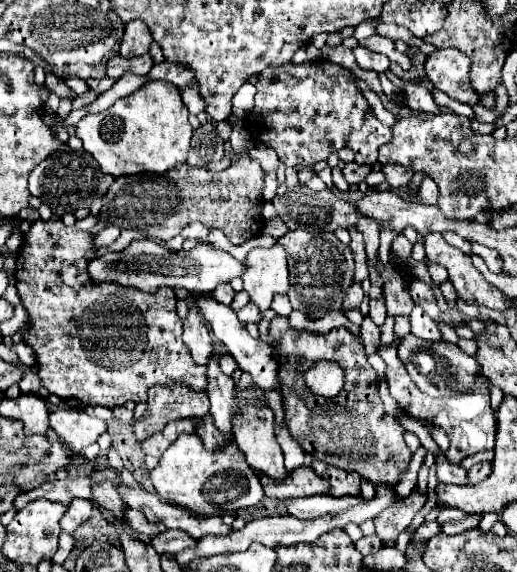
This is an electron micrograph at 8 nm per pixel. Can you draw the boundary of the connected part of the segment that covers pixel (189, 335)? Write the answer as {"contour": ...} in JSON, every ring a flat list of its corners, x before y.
{"contour":[[189,308,183,320,183,342,189,346,191,356,199,366,209,362,209,358,213,356,213,342,209,330,197,308]]}

